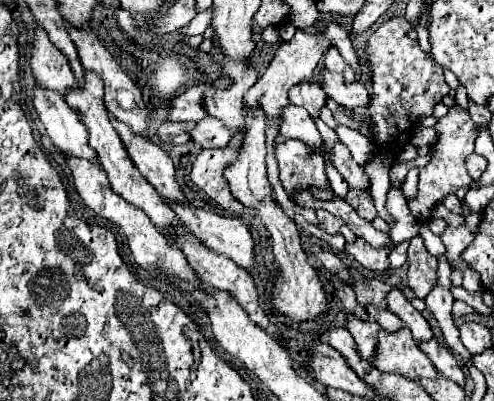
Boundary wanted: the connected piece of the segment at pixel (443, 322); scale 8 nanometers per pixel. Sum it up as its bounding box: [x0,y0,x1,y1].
[425,258,471,364]

